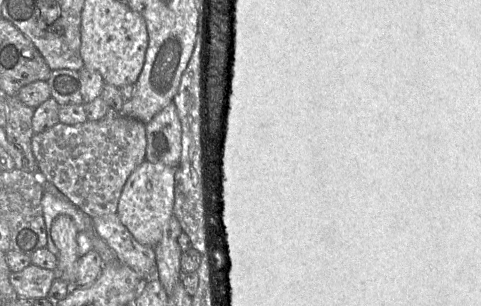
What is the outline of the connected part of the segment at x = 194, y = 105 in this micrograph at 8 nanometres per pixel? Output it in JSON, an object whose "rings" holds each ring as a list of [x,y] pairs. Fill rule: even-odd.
{"rings":[[[197,33],[192,55],[173,98],[181,124],[181,157],[179,164],[174,169],[173,217],[179,222],[182,233],[189,237],[192,249],[205,255],[206,240],[200,159],[200,49],[201,35]]]}

